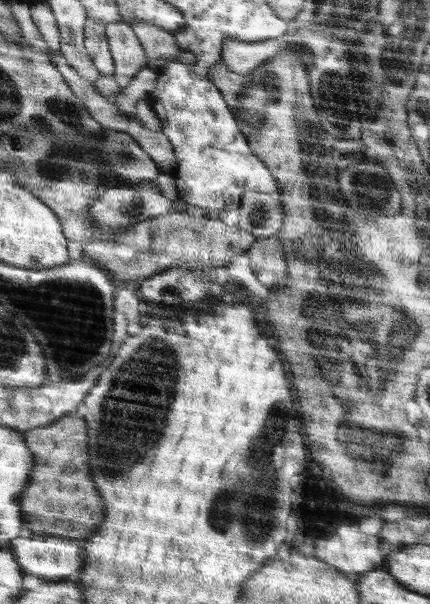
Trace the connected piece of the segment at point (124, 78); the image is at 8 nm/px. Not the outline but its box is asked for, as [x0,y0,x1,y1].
[106,21,147,88]

